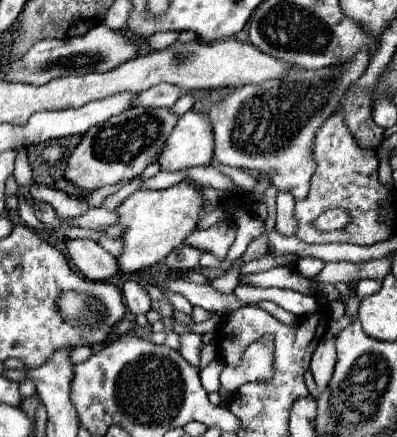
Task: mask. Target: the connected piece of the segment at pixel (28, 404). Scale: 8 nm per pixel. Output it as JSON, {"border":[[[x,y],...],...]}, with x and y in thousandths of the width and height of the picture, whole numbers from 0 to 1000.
{"border":[[[83,902],[83,906],[73,906],[73,911],[58,911],[58,920],[53,920],[53,938],[78,957],[78,961],[88,961],[88,947],[93,947],[93,934],[103,929],[103,911],[93,906],[93,902]]]}

